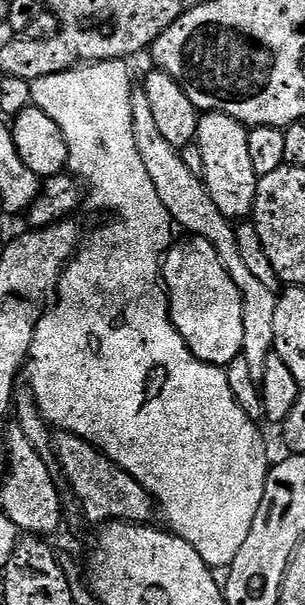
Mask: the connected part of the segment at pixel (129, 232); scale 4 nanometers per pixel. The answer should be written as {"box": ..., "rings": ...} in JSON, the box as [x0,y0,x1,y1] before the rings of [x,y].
{"box":[26,60,270,570],"rings":[[[97,60],[95,62],[85,63],[83,66],[77,66],[69,70],[68,72],[59,72],[53,76],[47,76],[41,80],[32,81],[32,104],[35,107],[40,108],[50,118],[54,118],[54,122],[58,122],[58,126],[62,130],[62,134],[66,138],[66,146],[68,147],[68,166],[67,171],[71,175],[79,178],[81,181],[86,182],[86,192],[92,195],[92,204],[96,208],[105,208],[108,212],[116,212],[116,216],[120,220],[112,220],[105,228],[100,228],[92,237],[88,240],[88,245],[81,247],[79,251],[73,255],[72,259],[68,261],[67,268],[64,269],[64,273],[60,276],[60,282],[54,292],[54,303],[51,305],[50,311],[41,316],[38,326],[34,330],[34,342],[30,346],[28,351],[28,363],[26,365],[26,380],[28,376],[27,387],[30,389],[32,397],[36,399],[36,405],[40,407],[40,415],[48,421],[49,425],[53,429],[59,430],[60,432],[72,432],[76,436],[81,436],[83,440],[88,444],[95,444],[104,455],[110,457],[115,464],[117,464],[122,470],[126,470],[126,474],[130,474],[136,481],[143,486],[152,496],[155,507],[160,508],[164,511],[164,520],[169,529],[175,532],[176,535],[181,536],[186,542],[190,542],[190,546],[194,546],[194,550],[198,550],[198,554],[202,554],[202,562],[206,562],[208,567],[213,570],[227,570],[230,565],[234,562],[234,557],[237,556],[238,550],[242,550],[242,546],[246,543],[246,537],[250,535],[250,526],[254,522],[254,514],[258,514],[258,506],[262,502],[262,490],[266,486],[266,478],[268,477],[268,470],[270,467],[270,459],[268,460],[268,452],[264,449],[264,436],[259,432],[257,421],[252,420],[242,410],[242,406],[238,406],[238,402],[234,398],[234,393],[230,390],[230,382],[228,381],[227,371],[219,364],[207,364],[202,362],[196,357],[186,346],[186,342],[182,338],[182,334],[178,334],[178,330],[174,326],[172,321],[172,315],[168,313],[168,298],[164,291],[164,285],[162,283],[162,261],[169,248],[174,243],[174,225],[172,222],[172,215],[166,210],[166,206],[162,206],[162,198],[158,198],[158,190],[154,190],[154,182],[150,182],[150,173],[146,170],[146,166],[142,166],[142,154],[138,154],[138,146],[134,146],[134,126],[132,125],[132,111],[130,110],[130,98],[134,91],[134,85],[132,85],[132,72],[128,69],[129,65],[123,60]]]}

